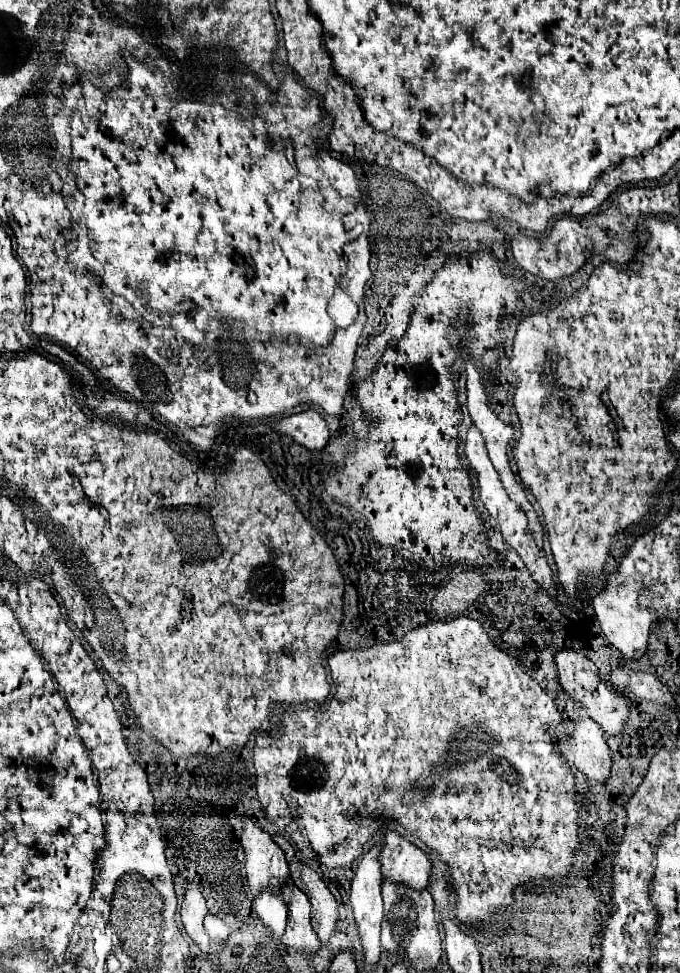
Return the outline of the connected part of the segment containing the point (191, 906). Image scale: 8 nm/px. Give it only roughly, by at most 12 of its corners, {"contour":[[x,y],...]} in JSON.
{"contour":[[188,883],[180,907],[184,931],[208,953],[202,925],[208,907],[200,887]]}

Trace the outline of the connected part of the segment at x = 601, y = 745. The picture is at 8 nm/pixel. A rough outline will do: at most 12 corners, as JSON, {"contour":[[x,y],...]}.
{"contour":[[580,715],[558,747],[590,781],[610,775],[610,749],[598,723]]}

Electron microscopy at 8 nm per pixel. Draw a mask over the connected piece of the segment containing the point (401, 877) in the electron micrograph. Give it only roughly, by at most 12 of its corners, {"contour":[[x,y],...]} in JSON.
{"contour":[[394,829],[386,831],[382,875],[424,889],[430,857]]}

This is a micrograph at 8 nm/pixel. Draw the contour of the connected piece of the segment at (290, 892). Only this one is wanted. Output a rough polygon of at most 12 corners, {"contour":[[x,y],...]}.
{"contour":[[288,879],[282,897],[288,925],[282,943],[314,953],[320,939],[312,929],[310,901]]}

